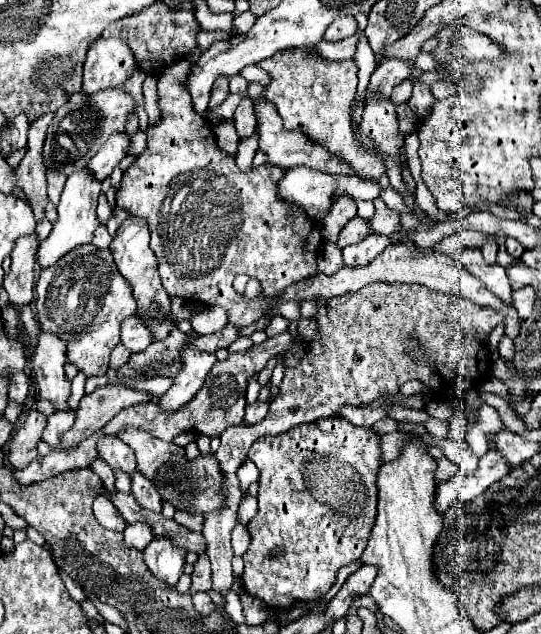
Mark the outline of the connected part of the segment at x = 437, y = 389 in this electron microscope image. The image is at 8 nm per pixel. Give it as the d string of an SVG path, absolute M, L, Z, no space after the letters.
M369 284L359 292L349 292L337 298L315 298L317 302L317 338L311 342L303 342L305 356L293 368L285 368L285 376L281 382L281 392L270 402L269 414L263 422L255 426L233 426L227 428L221 436L221 446L215 452L215 458L225 470L225 506L215 510L213 514L205 516L203 522L203 536L209 544L207 556L213 566L213 590L227 592L233 584L233 570L231 570L231 530L237 524L237 508L241 504L243 492L237 478L239 466L247 460L249 446L261 436L277 436L287 432L293 426L315 422L319 418L335 416L341 406L361 406L369 404L381 396L393 396L399 392L401 384L407 380L419 380L427 388L431 388L431 396L439 402L459 404L463 402L463 392L479 386L483 374L489 372L491 352L487 348L487 338L497 324L503 324L503 314L493 308L477 306L467 298L457 298L455 294L441 294L433 292L421 284Z

